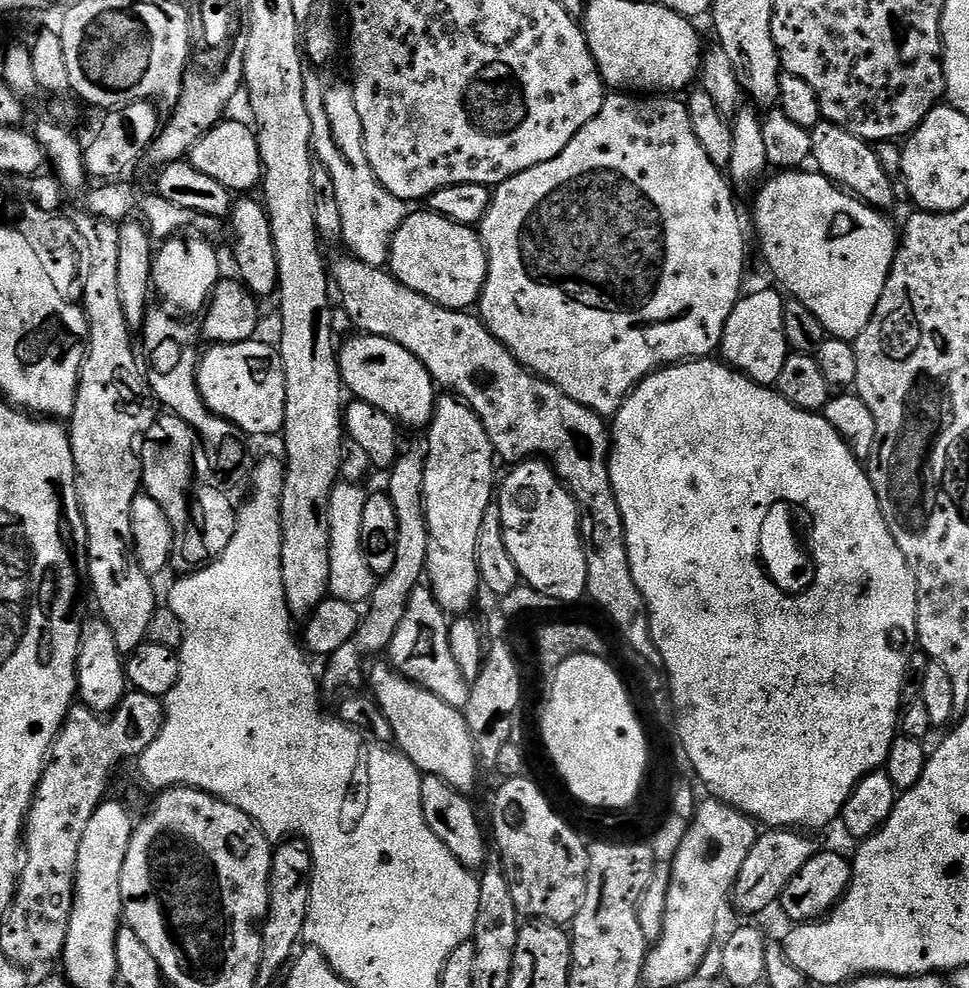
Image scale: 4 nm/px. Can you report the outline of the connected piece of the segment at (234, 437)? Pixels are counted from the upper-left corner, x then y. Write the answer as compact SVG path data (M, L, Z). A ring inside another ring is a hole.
M149 311L142 329L146 349L156 355L156 384L150 388L151 395L163 407L165 404L176 418L196 431L206 459L215 471L217 468L220 472L232 472L243 462L244 455L248 452L247 446L244 445L245 434L238 426L223 420L221 416L215 416L206 406L200 396L200 387L196 385L196 369L201 357L201 353L196 352L195 346L192 345L196 336L186 325L176 321L171 316L171 311L168 312Z

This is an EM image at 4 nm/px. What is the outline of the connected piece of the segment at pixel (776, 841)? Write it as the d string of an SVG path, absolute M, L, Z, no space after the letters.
M786 828L761 831L746 862L742 862L742 870L738 870L730 904L740 912L764 912L771 904L773 907L779 901L782 890L786 890L786 882L790 882L790 878L794 878L794 874L798 874L798 870L816 856L818 845L808 836L811 835Z

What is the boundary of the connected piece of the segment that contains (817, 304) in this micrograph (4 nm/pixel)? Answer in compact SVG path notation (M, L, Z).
M793 170L791 172L780 172L771 180L765 179L759 185L756 196L756 236L760 239L760 244L764 247L764 260L768 263L768 268L774 275L780 279L779 287L791 299L802 302L802 306L806 306L813 312L814 318L818 318L818 322L822 322L825 333L829 337L838 340L847 340L854 342L862 334L862 330L866 330L866 326L870 322L870 318L874 314L874 310L878 306L878 302L882 298L882 290L888 281L888 275L892 269L892 263L896 257L898 247L898 228L887 220L885 213L879 208L872 208L863 200L847 193L843 188L832 183L826 177L820 175L819 171L811 170Z

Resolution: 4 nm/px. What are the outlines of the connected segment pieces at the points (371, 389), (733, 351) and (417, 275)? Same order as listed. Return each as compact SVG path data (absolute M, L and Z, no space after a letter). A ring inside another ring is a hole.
M356 334L339 345L338 355L340 378L355 399L378 406L378 410L390 414L401 425L409 424L421 430L431 425L436 412L438 385L426 366L422 366L422 362L418 362L418 358L414 358L406 346L398 346L398 342L390 342L390 338L385 336Z
M764 288L749 296L748 293L741 295L730 318L726 318L726 330L718 349L723 363L748 376L756 384L765 386L776 385L778 374L782 374L782 366L786 366L786 358L790 354L784 325L785 297L779 291L776 292Z
M421 210L413 216L412 213L405 215L402 226L394 234L390 271L407 288L430 298L430 302L443 308L468 310L479 301L484 292L484 283L488 277L488 250L475 227L450 222L450 218L442 218L433 212Z

